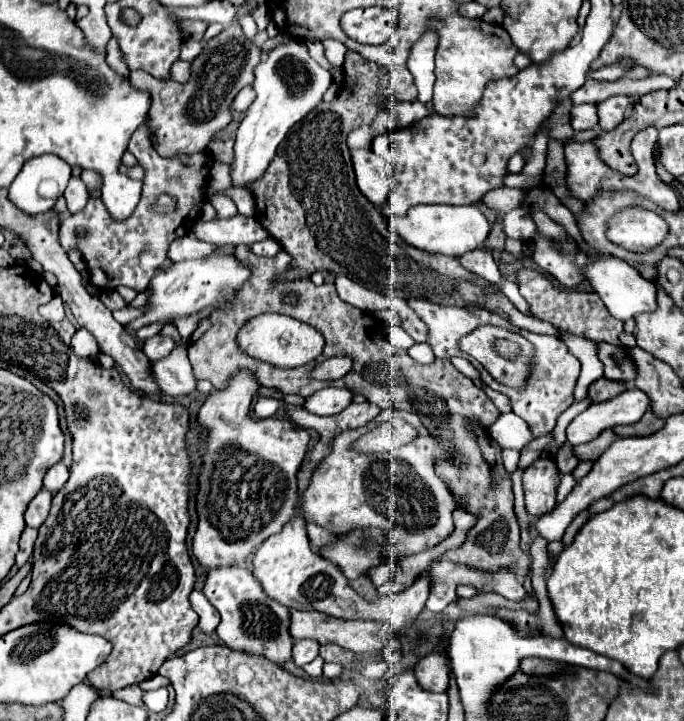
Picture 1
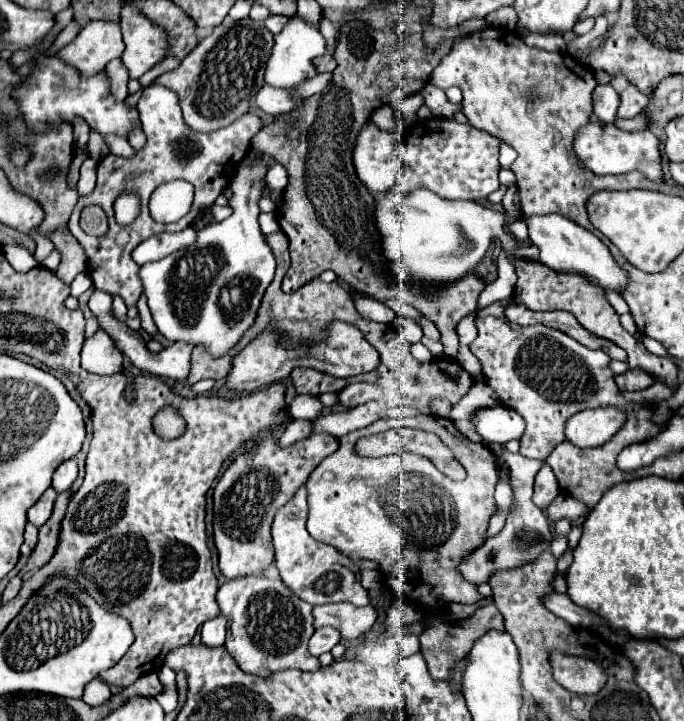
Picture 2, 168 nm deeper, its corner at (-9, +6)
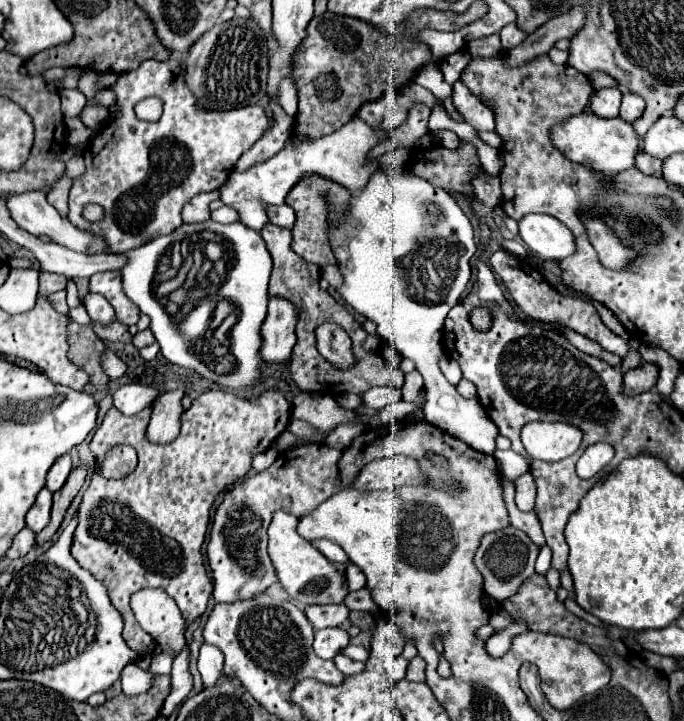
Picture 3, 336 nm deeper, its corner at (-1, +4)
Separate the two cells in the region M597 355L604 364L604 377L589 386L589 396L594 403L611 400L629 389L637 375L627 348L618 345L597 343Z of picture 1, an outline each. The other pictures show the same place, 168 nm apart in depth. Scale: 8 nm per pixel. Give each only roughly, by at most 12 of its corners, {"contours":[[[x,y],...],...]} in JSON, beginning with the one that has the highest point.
{"contours":[[[597,343],[604,377],[631,385],[637,369],[628,349]],[[602,377],[589,386],[594,403],[611,400],[630,384]]]}

